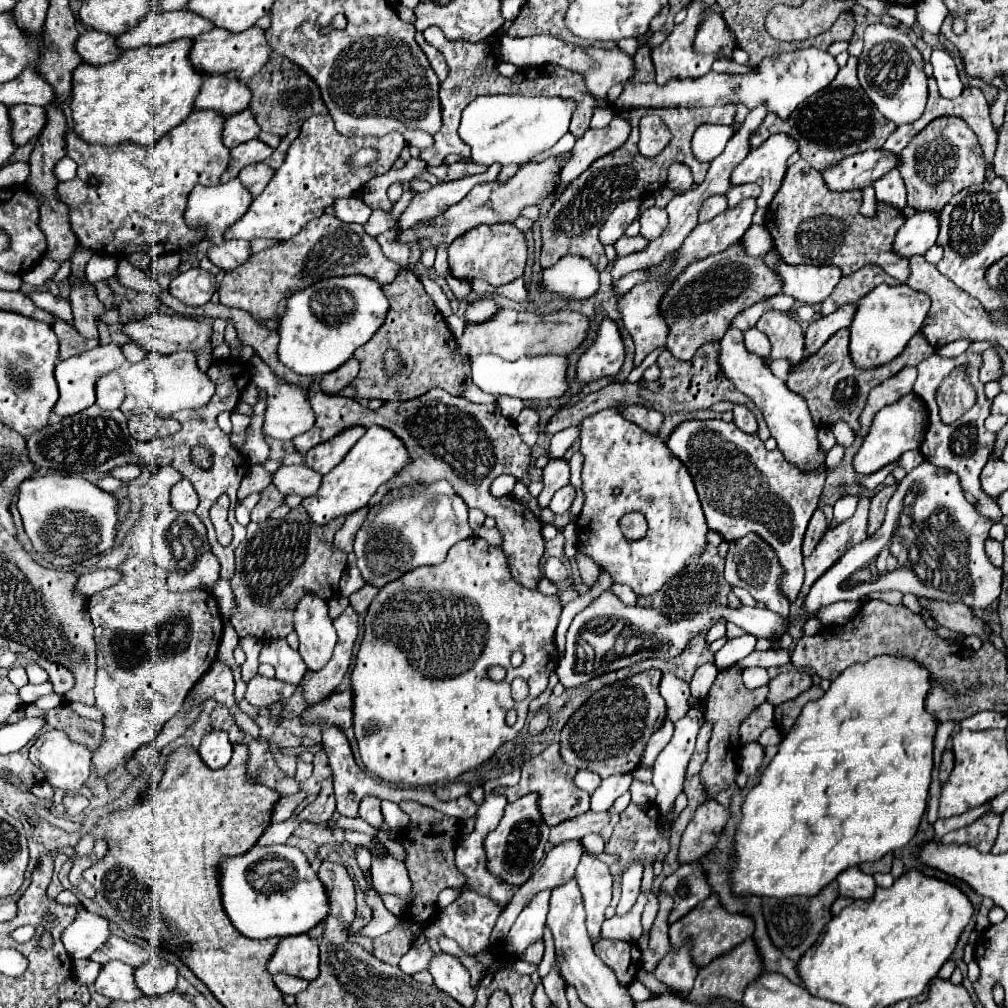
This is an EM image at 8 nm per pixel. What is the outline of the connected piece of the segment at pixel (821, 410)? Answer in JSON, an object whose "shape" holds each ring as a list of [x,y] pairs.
{"shape":[[[843,328],[835,336],[831,336],[815,356],[809,356],[807,360],[803,360],[803,364],[789,370],[787,386],[791,386],[793,392],[803,396],[803,400],[809,406],[809,412],[813,416],[815,426],[829,428],[835,422],[843,420],[843,422],[847,422],[851,426],[851,430],[857,430],[859,428],[859,414],[863,412],[863,404],[867,400],[869,390],[873,386],[885,382],[887,378],[895,376],[905,366],[917,366],[921,360],[925,360],[933,352],[935,352],[935,348],[931,348],[931,344],[927,344],[927,338],[919,332],[915,338],[911,338],[907,350],[899,358],[895,358],[893,362],[889,362],[889,364],[885,364],[881,368],[861,372],[851,364],[849,328]]]}

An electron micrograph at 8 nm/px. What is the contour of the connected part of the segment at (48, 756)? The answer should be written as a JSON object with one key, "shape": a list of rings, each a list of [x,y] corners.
{"shape":[[[51,730],[47,734],[41,734],[37,742],[29,748],[29,760],[45,774],[45,782],[49,782],[53,788],[65,790],[65,792],[79,792],[79,788],[87,782],[91,770],[91,752],[81,746],[71,742],[65,732],[61,730]]]}

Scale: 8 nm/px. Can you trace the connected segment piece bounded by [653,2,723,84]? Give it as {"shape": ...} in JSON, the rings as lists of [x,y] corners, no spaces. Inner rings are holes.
{"shape":[[[691,2],[689,10],[687,10],[687,20],[683,24],[677,24],[673,28],[673,32],[667,36],[667,40],[661,46],[653,48],[653,64],[655,64],[655,82],[657,84],[667,84],[667,80],[675,80],[675,78],[699,78],[705,76],[711,70],[711,64],[715,62],[715,54],[699,54],[693,50],[693,40],[695,34],[701,26],[701,22],[705,20],[707,14],[723,14],[723,10],[719,8],[719,4],[705,4],[705,2]]]}

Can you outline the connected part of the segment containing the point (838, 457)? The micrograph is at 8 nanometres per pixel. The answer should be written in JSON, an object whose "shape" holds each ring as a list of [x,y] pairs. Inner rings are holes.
{"shape":[[[836,444],[833,448],[826,452],[825,463],[827,469],[831,469],[831,467],[835,467],[843,458],[845,452],[845,448]]]}

